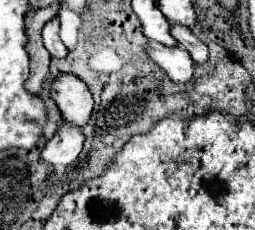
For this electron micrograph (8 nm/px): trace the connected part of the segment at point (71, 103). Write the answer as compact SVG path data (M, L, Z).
M58 73L50 83L50 97L56 101L62 117L78 127L84 127L90 119L94 99L76 75L72 73Z

